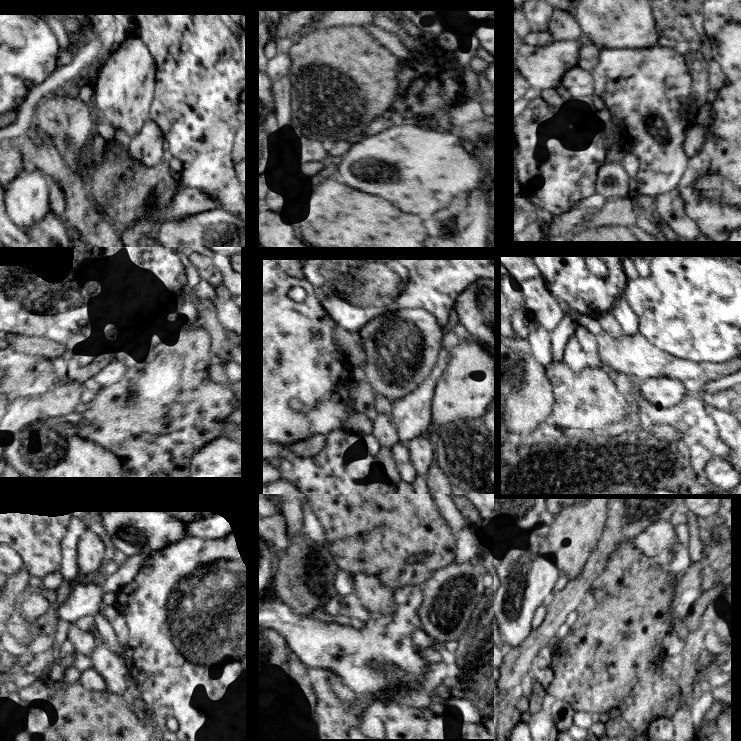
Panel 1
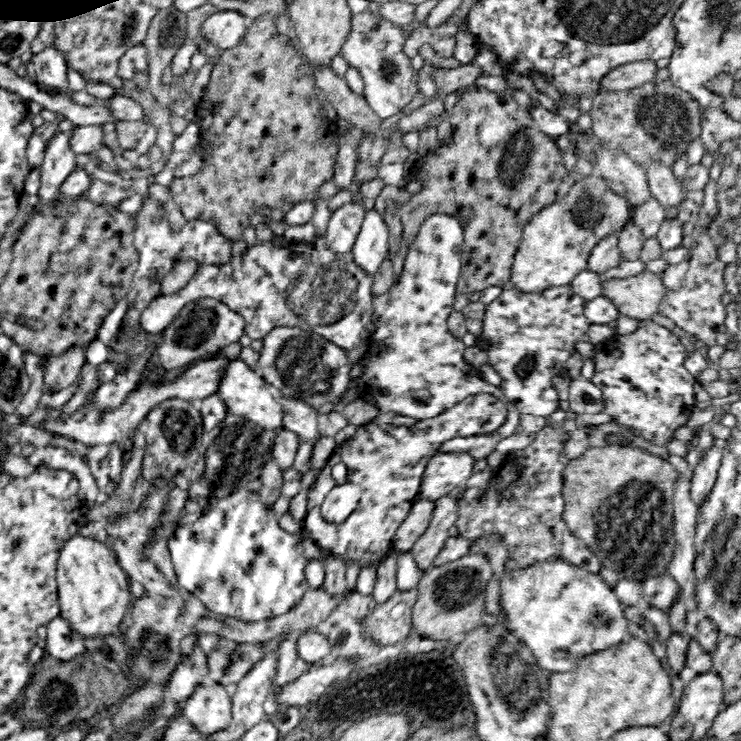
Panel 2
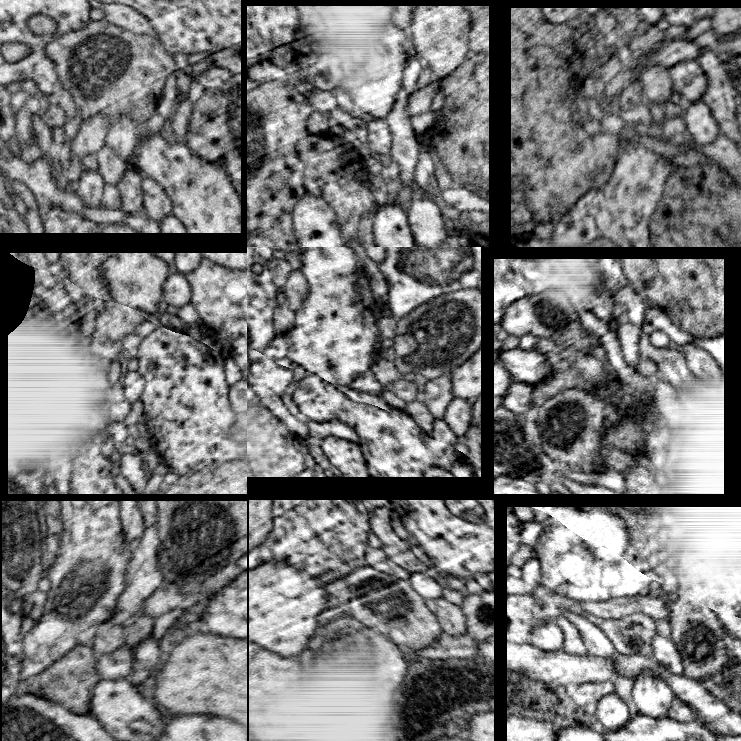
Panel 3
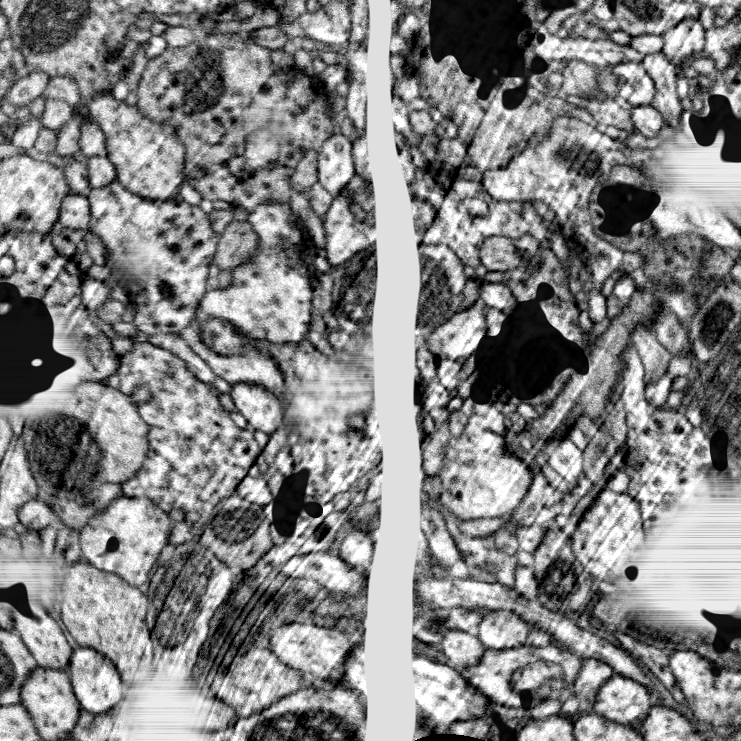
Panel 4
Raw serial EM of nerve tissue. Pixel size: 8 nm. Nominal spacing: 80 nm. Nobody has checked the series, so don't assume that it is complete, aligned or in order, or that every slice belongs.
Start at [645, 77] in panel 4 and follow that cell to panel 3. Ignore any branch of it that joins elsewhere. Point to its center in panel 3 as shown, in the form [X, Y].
[689, 78]

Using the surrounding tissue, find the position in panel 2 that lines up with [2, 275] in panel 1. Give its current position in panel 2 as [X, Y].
[662, 2]

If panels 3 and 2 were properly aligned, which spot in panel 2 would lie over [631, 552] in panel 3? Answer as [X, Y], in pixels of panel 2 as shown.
[172, 577]

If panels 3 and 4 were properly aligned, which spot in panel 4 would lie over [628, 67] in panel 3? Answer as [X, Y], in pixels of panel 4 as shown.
[577, 55]

